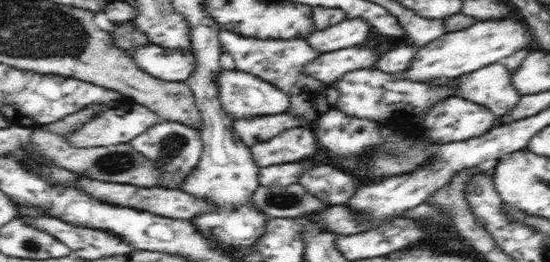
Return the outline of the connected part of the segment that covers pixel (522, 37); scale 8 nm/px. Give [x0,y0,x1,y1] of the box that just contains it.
[400,19,531,83]

